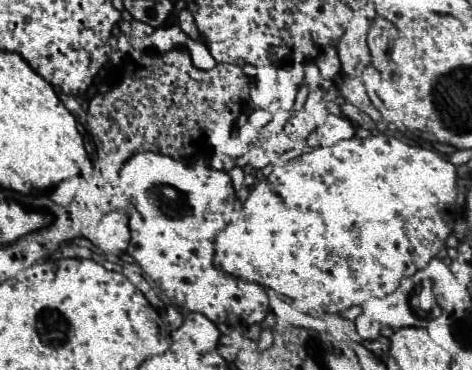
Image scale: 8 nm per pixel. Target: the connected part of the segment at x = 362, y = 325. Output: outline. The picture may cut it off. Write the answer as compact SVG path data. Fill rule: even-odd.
M359 315L355 319L355 327L357 327L357 333L361 339L377 339L379 329L381 329L381 325L373 323L373 319L369 319L367 315Z

